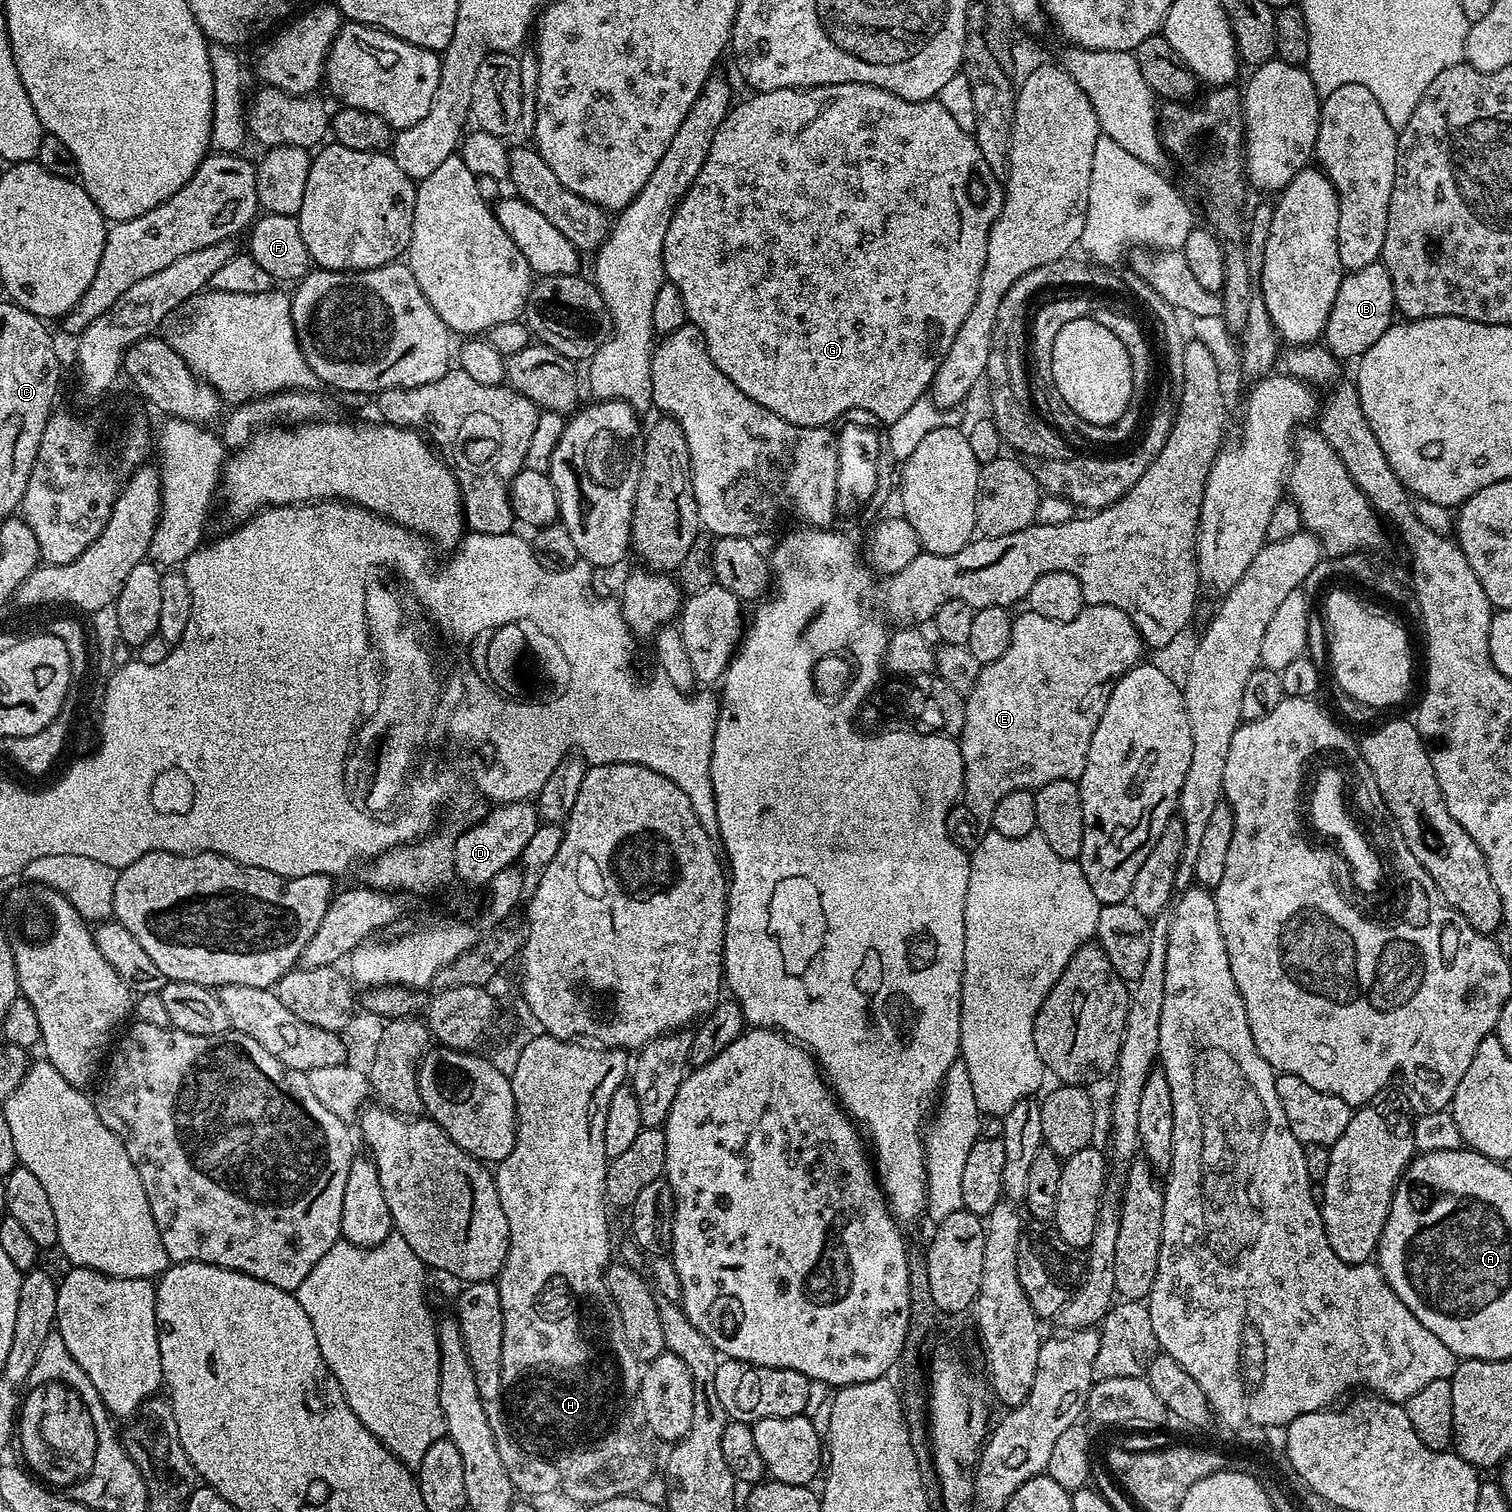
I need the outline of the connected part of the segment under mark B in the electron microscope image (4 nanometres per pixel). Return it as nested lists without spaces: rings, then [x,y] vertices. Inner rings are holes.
[[[1382,262],[1359,268],[1357,272],[1341,275],[1338,294],[1334,306],[1330,306],[1330,316],[1324,327],[1322,343],[1341,362],[1355,361],[1364,355],[1394,322],[1397,315],[1394,302],[1394,282]]]

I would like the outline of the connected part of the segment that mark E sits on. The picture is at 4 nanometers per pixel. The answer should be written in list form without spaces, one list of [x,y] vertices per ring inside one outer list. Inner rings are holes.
[[[1089,604],[1081,610],[1078,618],[1070,622],[1054,622],[1050,618],[1042,618],[1042,614],[1034,614],[1027,610],[1021,612],[1021,616],[1017,615],[1013,619],[1010,644],[1006,646],[1006,652],[1002,654],[1002,658],[983,665],[978,674],[978,680],[964,696],[964,725],[958,737],[964,767],[962,804],[965,804],[969,814],[984,826],[991,825],[994,806],[998,806],[998,802],[1002,802],[1002,798],[1006,798],[1006,794],[1014,790],[1035,790],[1059,780],[1079,781],[1082,770],[1086,770],[1086,754],[1090,750],[1090,738],[1094,738],[1094,730],[1098,730],[1098,718],[1102,718],[1102,710],[1106,710],[1109,685],[1141,663],[1143,656],[1140,655],[1146,652],[1145,642],[1138,634],[1134,622],[1130,622],[1130,618],[1114,606]]]

